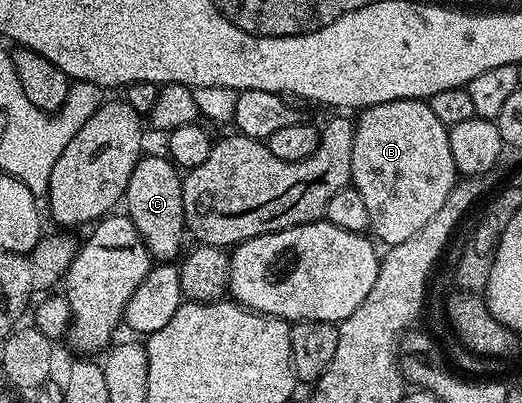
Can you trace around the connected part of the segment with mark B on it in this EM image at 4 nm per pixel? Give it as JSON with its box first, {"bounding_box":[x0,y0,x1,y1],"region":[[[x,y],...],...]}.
{"bounding_box":[351,98,459,247],"region":[[[416,98],[366,106],[358,114],[353,127],[351,184],[367,204],[376,241],[385,242],[386,247],[403,244],[443,208],[443,200],[459,180],[455,160],[451,160],[449,131],[431,112],[428,101]]]}

